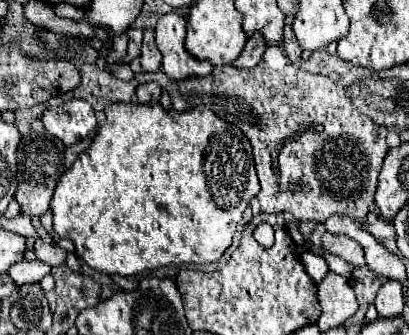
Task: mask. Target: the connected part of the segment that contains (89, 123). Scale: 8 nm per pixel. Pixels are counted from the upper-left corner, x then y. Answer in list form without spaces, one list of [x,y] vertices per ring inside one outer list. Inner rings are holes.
[[[72,99],[46,109],[42,113],[42,123],[50,135],[58,137],[66,145],[86,139],[98,125],[94,109],[82,99]]]

